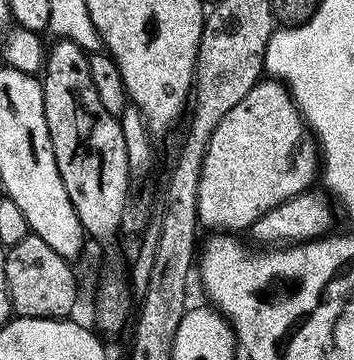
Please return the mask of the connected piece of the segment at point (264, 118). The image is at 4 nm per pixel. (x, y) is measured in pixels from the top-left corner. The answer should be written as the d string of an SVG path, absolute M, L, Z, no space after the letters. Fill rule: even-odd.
M263 79L256 82L252 91L220 119L208 151L204 155L204 167L200 171L198 192L198 220L210 231L249 230L250 226L272 207L307 192L320 173L320 150L318 142L302 119L302 112L294 102L289 89L277 79Z

